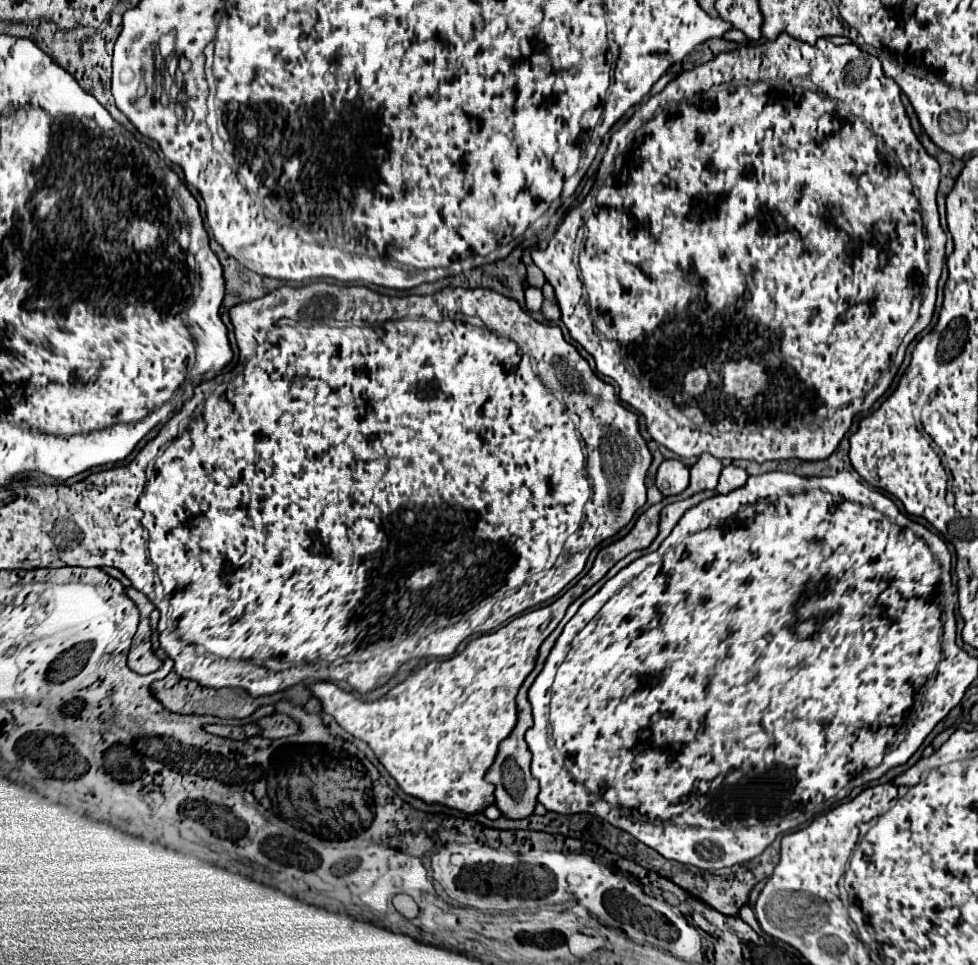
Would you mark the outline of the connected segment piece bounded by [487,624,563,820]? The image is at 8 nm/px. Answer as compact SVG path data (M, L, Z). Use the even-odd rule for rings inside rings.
M559 624L555 628L555 632L541 644L541 650L539 650L539 658L537 658L537 668L527 676L527 680L523 682L521 690L519 690L519 696L517 696L517 708L519 708L519 724L515 726L515 732L511 732L511 740L505 740L505 744L499 746L499 756L495 758L495 764L491 766L491 772L487 772L487 780L495 786L495 806L501 810L501 814L509 820L525 820L529 818L533 812L535 812L535 806L537 806L537 794L539 794L539 784L537 780L531 776L531 752L525 744L525 732L531 728L533 724L533 718L531 718L531 704L527 700L527 690L531 688L533 680L537 678L537 674L541 672L557 636L561 634L563 630L563 624Z

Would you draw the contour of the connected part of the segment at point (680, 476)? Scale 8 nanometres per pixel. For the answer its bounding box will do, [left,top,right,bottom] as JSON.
[657,460,689,496]

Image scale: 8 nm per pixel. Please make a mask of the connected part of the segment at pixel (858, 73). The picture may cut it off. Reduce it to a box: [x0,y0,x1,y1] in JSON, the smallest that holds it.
[533,34,947,462]

